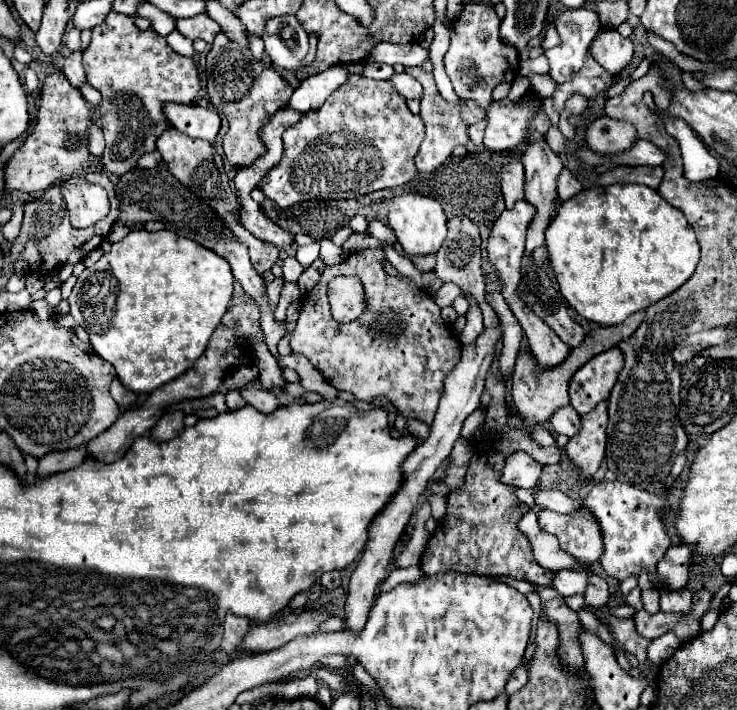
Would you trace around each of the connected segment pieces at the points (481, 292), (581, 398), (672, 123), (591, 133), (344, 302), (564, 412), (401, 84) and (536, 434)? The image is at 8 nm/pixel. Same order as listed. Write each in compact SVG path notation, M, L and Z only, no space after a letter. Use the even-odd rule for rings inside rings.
M453 218L453 220L449 220L449 234L447 234L443 246L437 252L435 274L443 282L453 282L463 292L473 294L477 298L479 308L481 308L483 318L485 318L485 326L495 326L497 324L495 310L485 302L485 280L483 280L483 274L481 274L481 238L479 238L479 228L469 218Z
M609 348L607 352L595 356L595 360L583 364L583 368L579 368L569 382L571 406L581 416L591 412L601 400L609 396L621 366L623 354L619 352L619 348Z
M661 114L661 118L665 122L667 132L679 142L679 150L681 150L687 180L699 182L699 180L717 178L719 176L719 164L709 154L705 144L697 138L697 134L683 120L675 120L675 118L663 116L663 114Z
M599 116L585 128L585 142L591 150L603 154L615 154L631 148L637 142L637 130L633 124Z
M335 276L328 283L328 298L332 317L341 324L357 320L365 310L365 292L357 276Z
M565 406L551 418L551 426L557 434L565 434L571 438L581 430L581 416L571 406Z
M401 72L401 74L393 74L391 76L391 84L393 84L393 88L403 96L403 98L421 98L421 94L423 94L423 88L421 88L421 84L413 78L413 76L409 76L407 72Z
M541 424L535 426L529 434L531 434L531 438L533 438L539 446L555 446L555 438L553 438L553 434L551 434L549 430L545 430Z

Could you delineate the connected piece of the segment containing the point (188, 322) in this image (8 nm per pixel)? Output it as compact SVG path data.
M133 230L121 242L115 242L95 266L85 268L79 274L79 280L69 296L69 314L85 328L93 350L113 364L117 378L127 390L153 392L191 368L191 364L203 354L213 330L227 312L233 284L235 278L227 260L215 252L187 238L175 236L171 230Z

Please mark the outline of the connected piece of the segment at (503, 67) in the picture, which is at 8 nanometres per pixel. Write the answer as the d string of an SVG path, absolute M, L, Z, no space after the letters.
M465 4L459 20L451 24L451 46L445 54L445 72L453 82L455 94L459 98L473 98L487 108L491 102L491 92L499 82L512 82L516 72L509 66L507 59L519 59L515 48L507 46L499 38L501 20L493 6L487 4Z

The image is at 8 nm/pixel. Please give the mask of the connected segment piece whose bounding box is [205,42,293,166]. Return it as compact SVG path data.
M229 42L225 46L211 46L205 62L207 74L207 94L213 108L225 114L229 122L229 130L223 136L223 152L231 166L247 166L253 160L261 158L267 148L259 138L259 130L263 124L271 120L271 116L289 104L293 94L293 86L277 74L265 62L259 62L251 56L247 46L239 46L237 42Z

